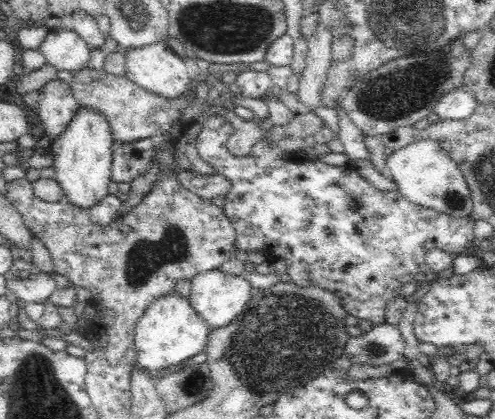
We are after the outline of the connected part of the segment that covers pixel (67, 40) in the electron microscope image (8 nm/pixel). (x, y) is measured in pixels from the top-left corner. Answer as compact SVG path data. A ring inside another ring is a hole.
M60 28L48 33L39 49L54 69L74 73L89 66L92 48L74 29Z

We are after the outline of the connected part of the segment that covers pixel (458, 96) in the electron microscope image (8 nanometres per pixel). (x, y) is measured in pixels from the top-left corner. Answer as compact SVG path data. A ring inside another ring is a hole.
M465 88L449 92L434 105L433 112L440 120L464 120L478 106L476 98Z

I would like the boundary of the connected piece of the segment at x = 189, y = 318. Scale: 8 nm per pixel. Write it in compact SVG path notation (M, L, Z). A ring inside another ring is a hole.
M174 290L171 294L154 300L138 320L135 331L135 362L148 371L170 368L182 360L204 352L210 332L208 324L190 305L190 298L182 297Z

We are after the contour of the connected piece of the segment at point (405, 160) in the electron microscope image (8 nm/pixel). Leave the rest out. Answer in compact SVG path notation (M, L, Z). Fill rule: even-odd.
M422 138L395 150L387 157L387 167L391 178L398 184L399 193L410 202L456 218L468 217L473 211L470 191L458 165L436 141Z

